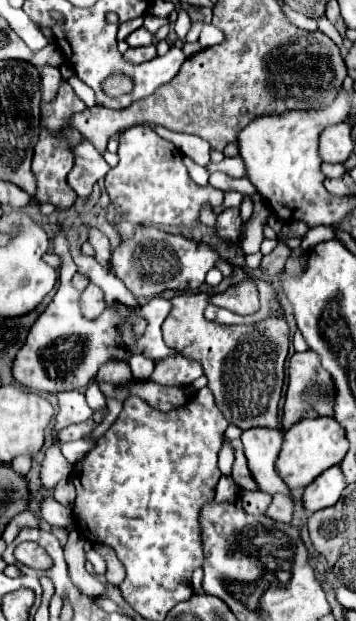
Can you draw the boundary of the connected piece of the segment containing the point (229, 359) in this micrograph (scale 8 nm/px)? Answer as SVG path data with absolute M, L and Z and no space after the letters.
M196 292L196 294L178 294L172 302L172 312L162 324L164 342L178 350L180 354L194 358L202 362L204 376L208 378L208 388L212 390L216 398L216 406L222 410L224 418L230 424L236 424L240 430L266 426L266 428L278 428L278 402L282 394L284 384L284 362L288 356L288 324L284 316L268 316L256 324L236 324L226 326L218 322L208 322L204 316L206 304L214 292Z

